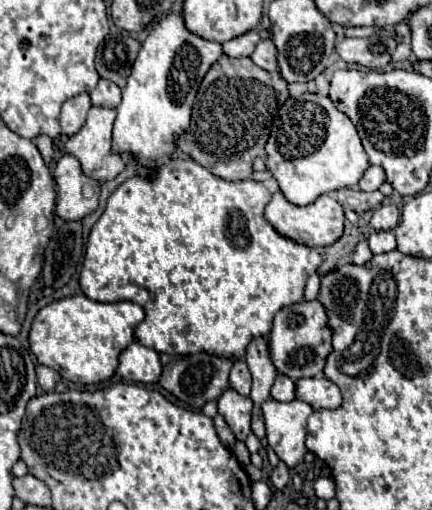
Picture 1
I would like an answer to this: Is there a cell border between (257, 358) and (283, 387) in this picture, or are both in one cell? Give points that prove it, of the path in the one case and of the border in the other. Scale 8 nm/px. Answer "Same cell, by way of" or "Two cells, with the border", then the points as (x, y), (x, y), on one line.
Two cells, with the border (271, 399), (271, 389), (273, 383), (275, 382), (277, 373)

